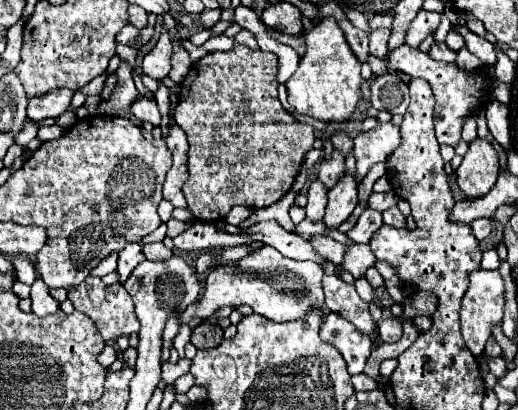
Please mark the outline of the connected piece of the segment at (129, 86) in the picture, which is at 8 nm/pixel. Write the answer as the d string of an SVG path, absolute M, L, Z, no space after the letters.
M121 62L121 66L117 68L117 84L111 92L111 96L107 100L99 102L99 114L119 114L119 112L131 112L131 102L135 102L135 98L139 98L139 92L135 88L135 82L131 78L131 66Z

